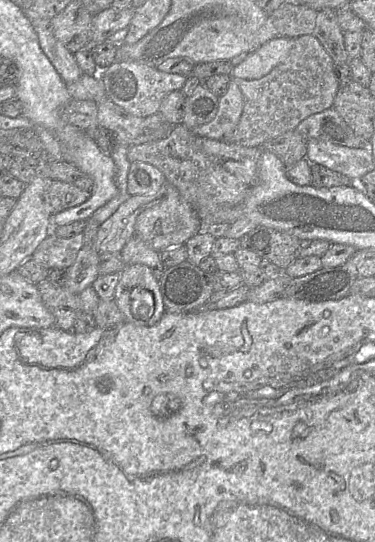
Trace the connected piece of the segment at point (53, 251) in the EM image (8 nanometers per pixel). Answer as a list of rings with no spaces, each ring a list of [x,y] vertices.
[[[83,233],[71,238],[50,234],[40,243],[30,258],[48,270],[68,269],[75,262],[83,246]]]

